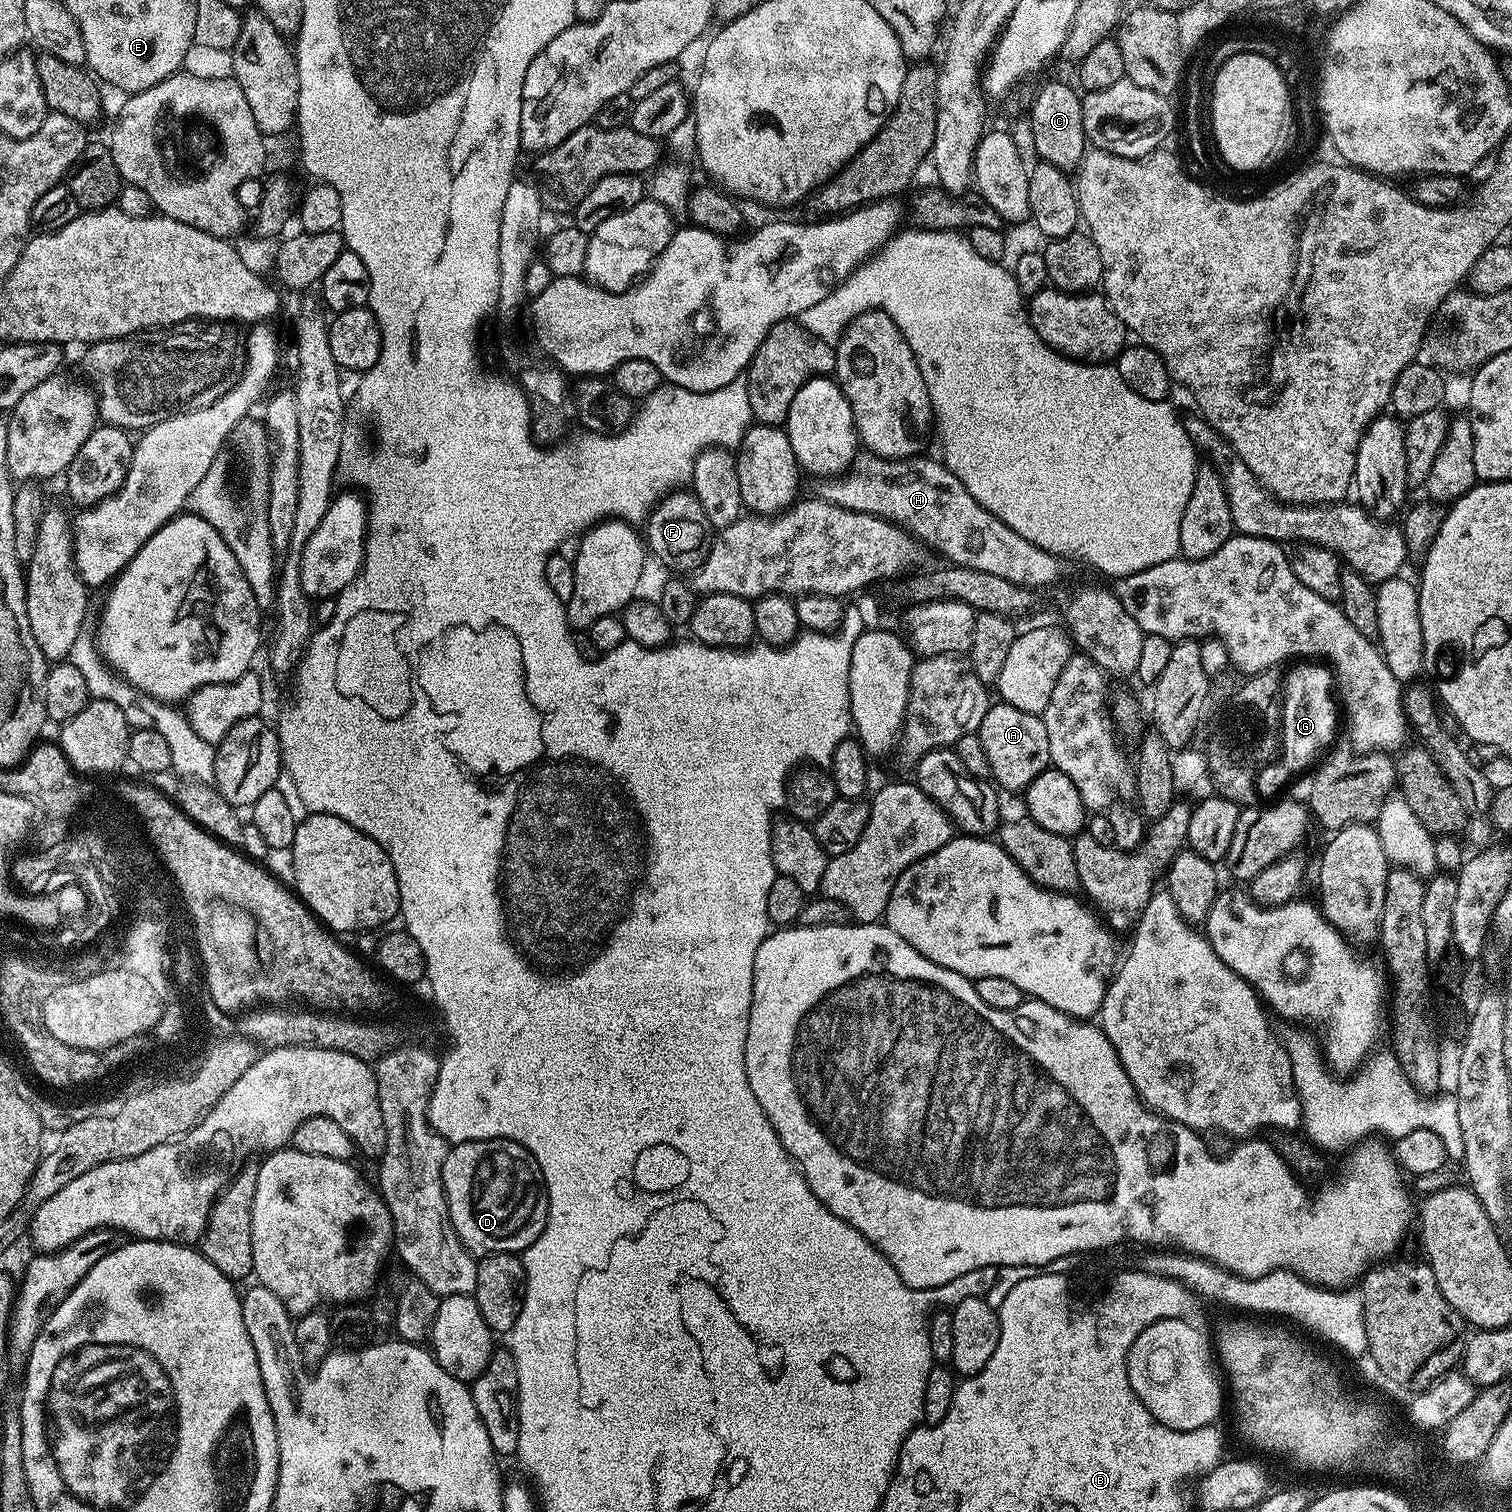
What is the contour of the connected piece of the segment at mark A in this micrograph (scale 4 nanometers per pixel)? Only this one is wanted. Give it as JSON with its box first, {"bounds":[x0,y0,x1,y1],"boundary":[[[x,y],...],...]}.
{"bounds":[978,702,1052,793],"boundary":[[[1005,702],[997,703],[986,710],[986,718],[982,718],[978,735],[982,738],[986,759],[990,761],[992,780],[1001,789],[1009,788],[1019,793],[1028,788],[1030,782],[1034,782],[1034,778],[1038,778],[1038,774],[1045,772],[1052,763],[1046,726],[1039,715],[1027,713]]]}

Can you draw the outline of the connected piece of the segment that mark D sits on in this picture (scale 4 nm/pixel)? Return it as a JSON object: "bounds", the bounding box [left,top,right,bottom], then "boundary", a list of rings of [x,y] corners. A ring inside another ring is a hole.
{"bounds":[442,1140,548,1258],"boundary":[[[471,1140],[453,1144],[442,1162],[442,1186],[448,1203],[450,1222],[473,1257],[483,1258],[496,1252],[522,1254],[538,1239],[548,1221],[548,1191],[540,1176],[536,1159],[513,1140]]]}

